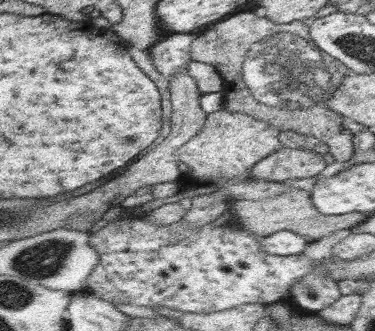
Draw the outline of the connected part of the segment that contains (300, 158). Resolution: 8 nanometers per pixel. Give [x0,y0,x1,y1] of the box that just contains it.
[248,147,327,182]

